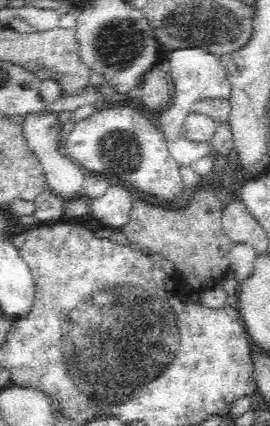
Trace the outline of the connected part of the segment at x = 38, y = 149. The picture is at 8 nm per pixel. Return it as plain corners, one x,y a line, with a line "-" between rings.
28,114
24,118
24,134
26,134
26,140
28,140
28,146
30,150
42,160
44,164
44,174
46,174
46,182
50,186
50,190
58,196
62,196
64,200
70,200
74,196
84,196
84,182
86,182
86,176
82,174
80,166
76,166
70,158
66,158
62,152
60,152
60,144
56,140
58,132
62,130
62,122
58,120
58,114

